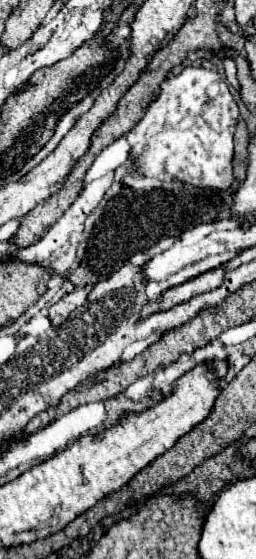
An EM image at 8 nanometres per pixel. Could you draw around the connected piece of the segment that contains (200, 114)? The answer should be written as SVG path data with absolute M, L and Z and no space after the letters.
M185 68L179 76L167 78L161 84L161 94L147 108L145 116L127 134L131 142L131 154L137 158L137 168L147 178L157 180L181 180L197 188L227 190L233 182L233 132L239 122L239 108L227 88L227 82L207 68Z

